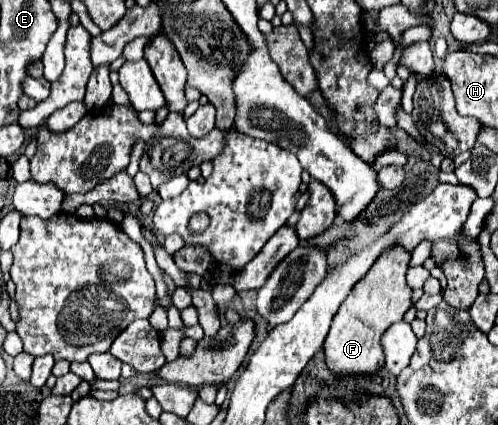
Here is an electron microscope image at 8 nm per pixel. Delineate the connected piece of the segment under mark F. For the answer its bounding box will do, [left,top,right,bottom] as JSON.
[325,250,411,376]

